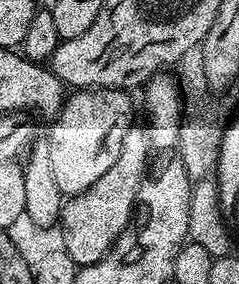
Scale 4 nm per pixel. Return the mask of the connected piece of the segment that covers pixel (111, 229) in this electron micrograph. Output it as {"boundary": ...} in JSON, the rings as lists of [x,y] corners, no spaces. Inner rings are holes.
{"boundary":[[[145,126],[129,128],[115,166],[111,166],[111,170],[107,170],[107,174],[103,174],[103,178],[99,178],[99,182],[95,182],[95,186],[88,188],[82,196],[64,201],[64,211],[59,223],[59,230],[65,236],[64,252],[79,266],[97,264],[104,260],[113,251],[126,228],[132,225],[137,201],[151,168],[149,148],[151,149],[150,129]]]}

